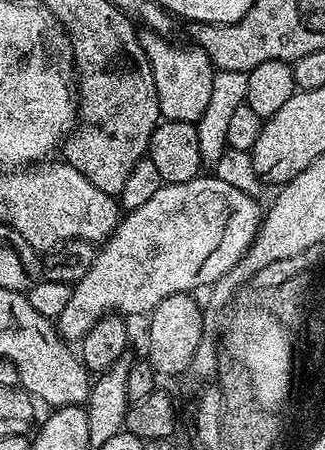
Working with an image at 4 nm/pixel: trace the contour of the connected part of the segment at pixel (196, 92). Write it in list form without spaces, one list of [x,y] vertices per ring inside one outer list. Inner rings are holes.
[[[155,32],[139,33],[141,47],[147,52],[149,63],[153,67],[153,79],[159,100],[159,116],[168,121],[197,123],[201,115],[205,115],[205,107],[209,107],[209,95],[213,95],[213,79],[217,70],[211,64],[209,55],[204,49],[198,47],[182,49],[171,41],[173,40]]]

